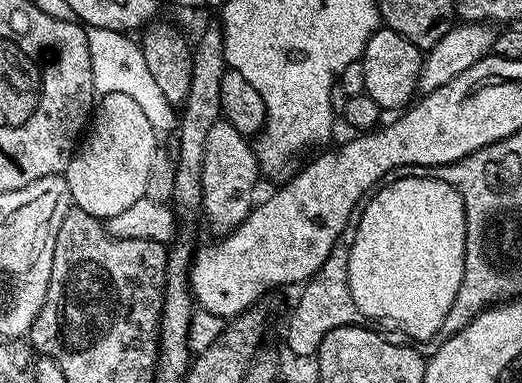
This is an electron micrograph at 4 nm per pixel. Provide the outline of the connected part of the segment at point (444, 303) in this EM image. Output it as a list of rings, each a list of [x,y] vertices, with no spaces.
[[[432,175],[396,177],[367,198],[355,225],[348,282],[361,314],[401,325],[413,342],[430,341],[442,327],[464,274],[466,211],[462,195]]]

